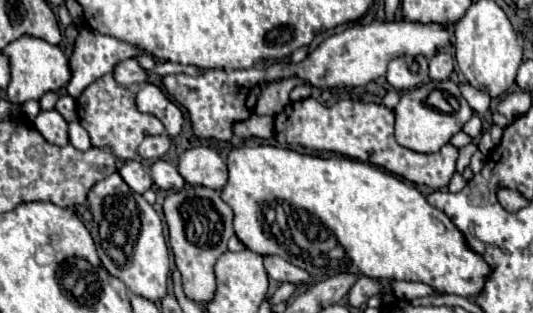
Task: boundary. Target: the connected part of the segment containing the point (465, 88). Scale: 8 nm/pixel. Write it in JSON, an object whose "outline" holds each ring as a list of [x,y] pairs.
{"outline":[[[460,82],[458,88],[460,88],[462,96],[468,100],[470,108],[472,108],[476,114],[488,112],[488,108],[490,108],[490,96],[486,96],[486,92],[478,92],[478,90],[472,88],[468,82]]]}

